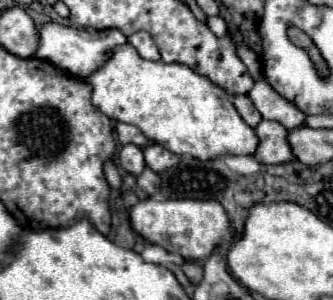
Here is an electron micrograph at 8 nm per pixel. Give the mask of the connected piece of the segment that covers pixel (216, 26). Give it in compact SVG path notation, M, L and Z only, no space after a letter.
M210 16L210 18L208 18L208 28L210 28L218 38L224 38L224 36L228 34L228 26L226 26L224 18L220 18L220 16Z

